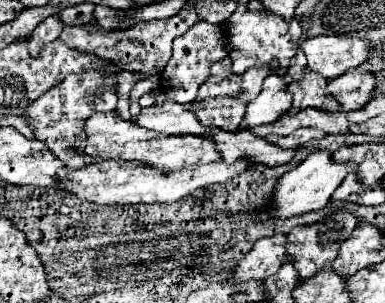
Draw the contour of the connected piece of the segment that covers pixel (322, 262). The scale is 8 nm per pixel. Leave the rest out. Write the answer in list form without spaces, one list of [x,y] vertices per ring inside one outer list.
[[[339,211],[323,223],[317,223],[317,225],[311,225],[311,227],[295,227],[287,235],[285,247],[287,247],[289,261],[295,265],[297,273],[299,273],[299,279],[305,281],[305,279],[317,275],[325,265],[333,263],[333,257],[337,257],[337,249],[339,249],[341,241],[345,241],[357,225],[359,225],[357,217],[353,217],[349,211]]]

